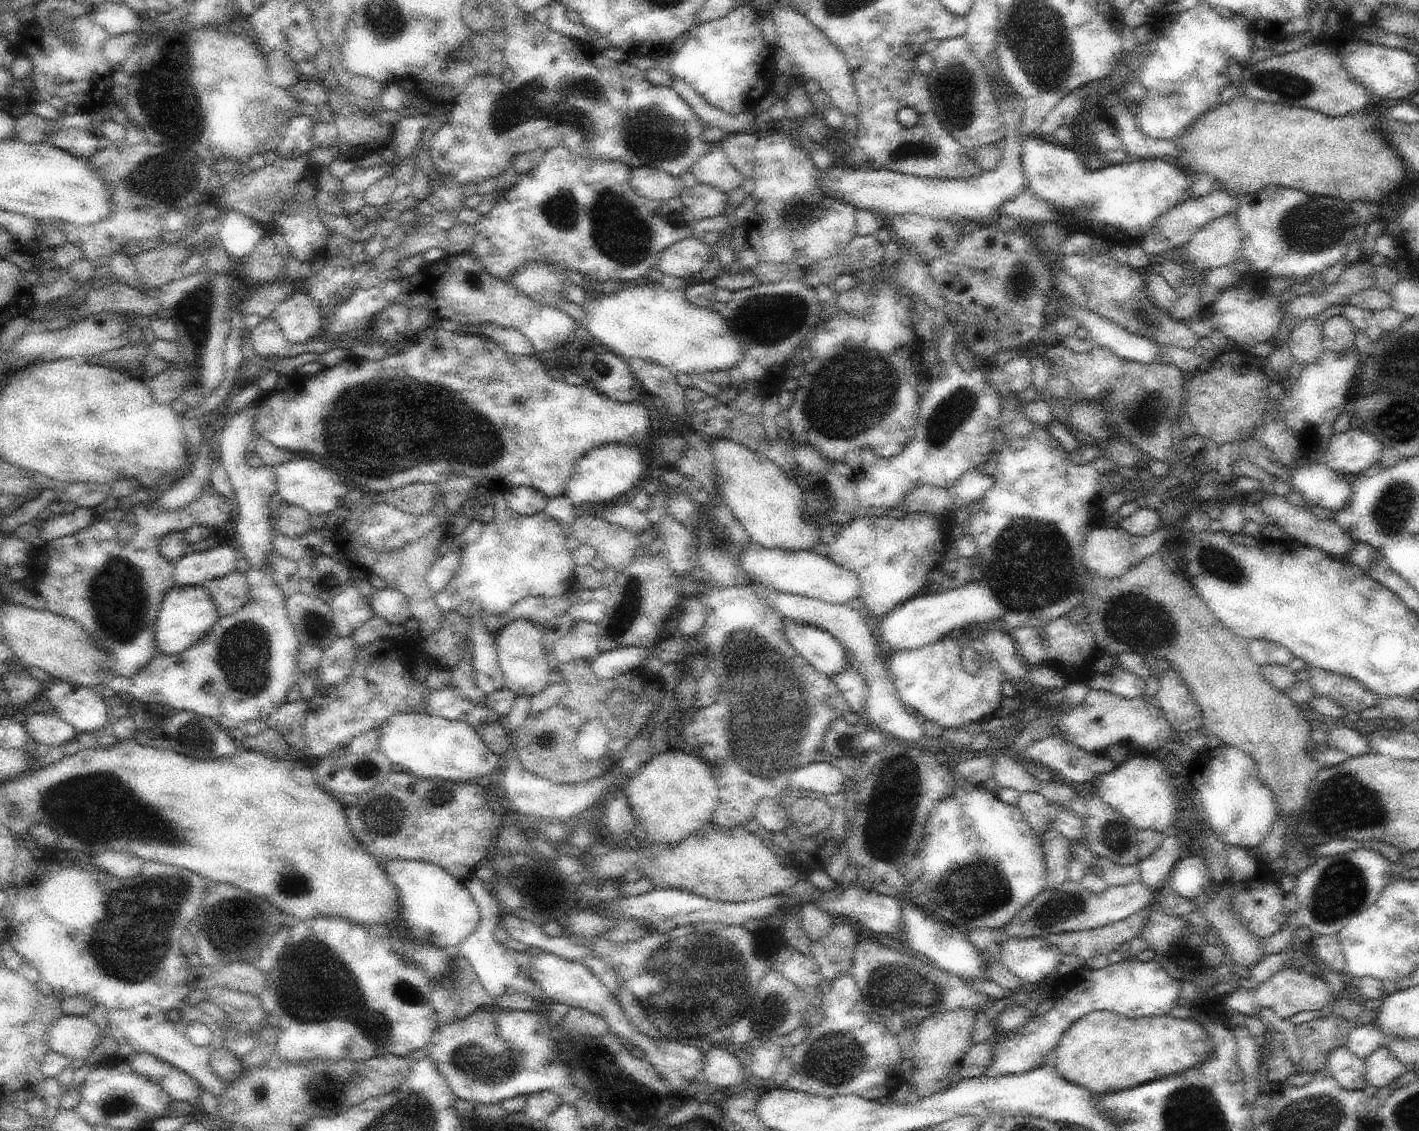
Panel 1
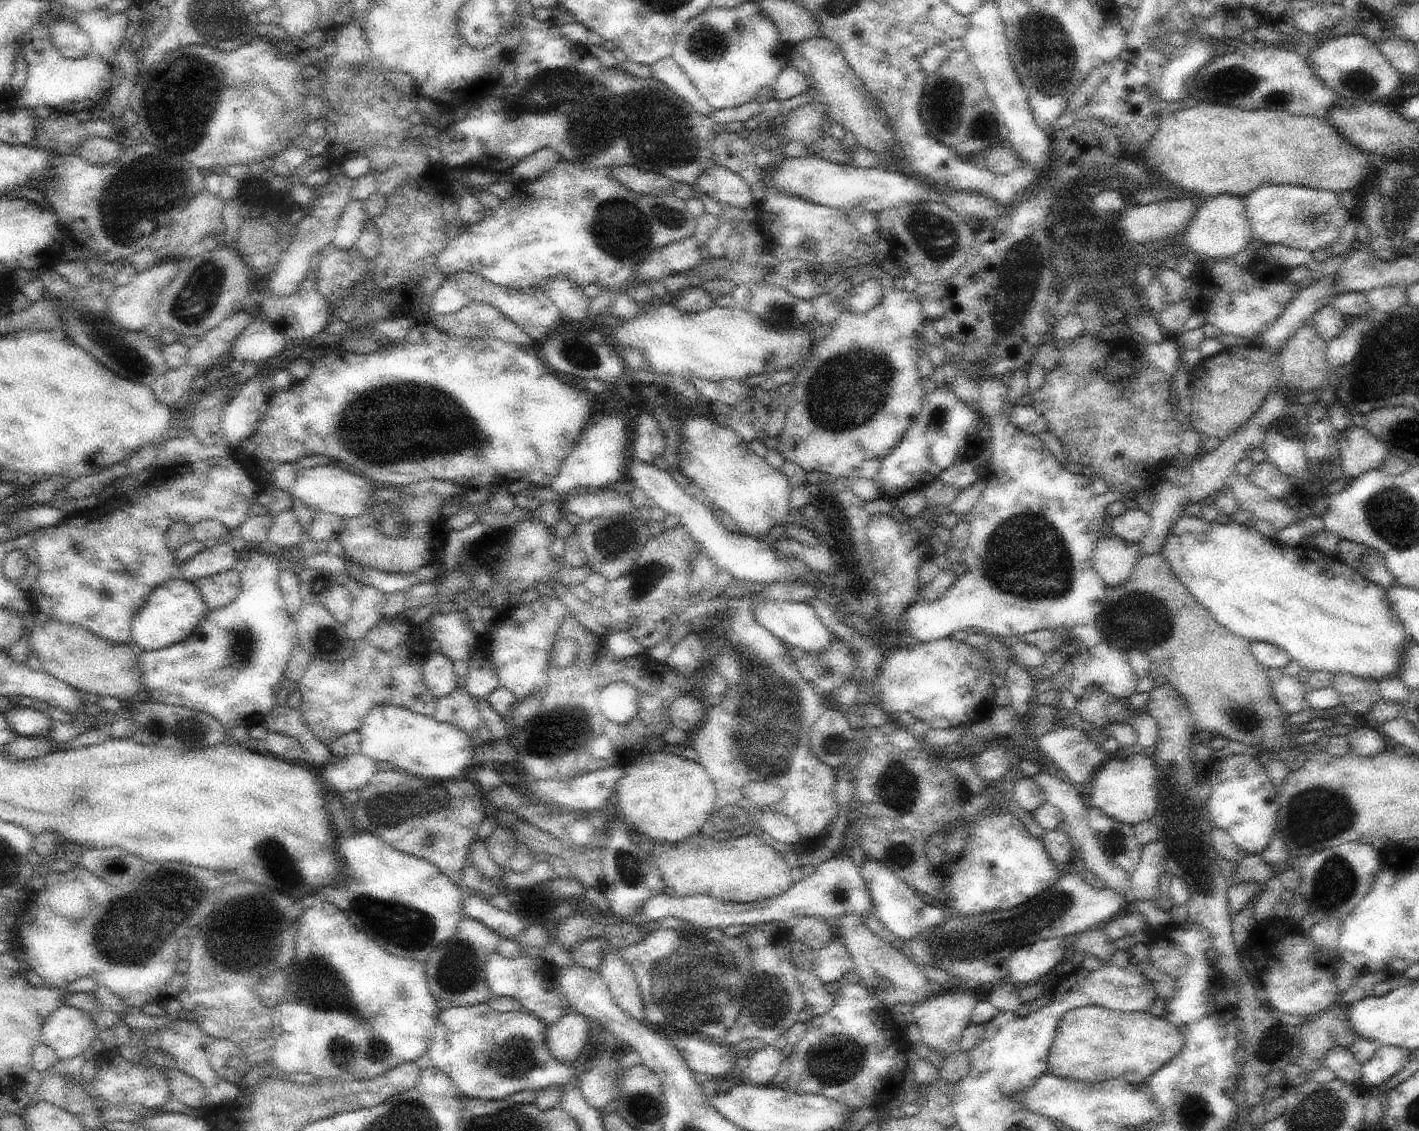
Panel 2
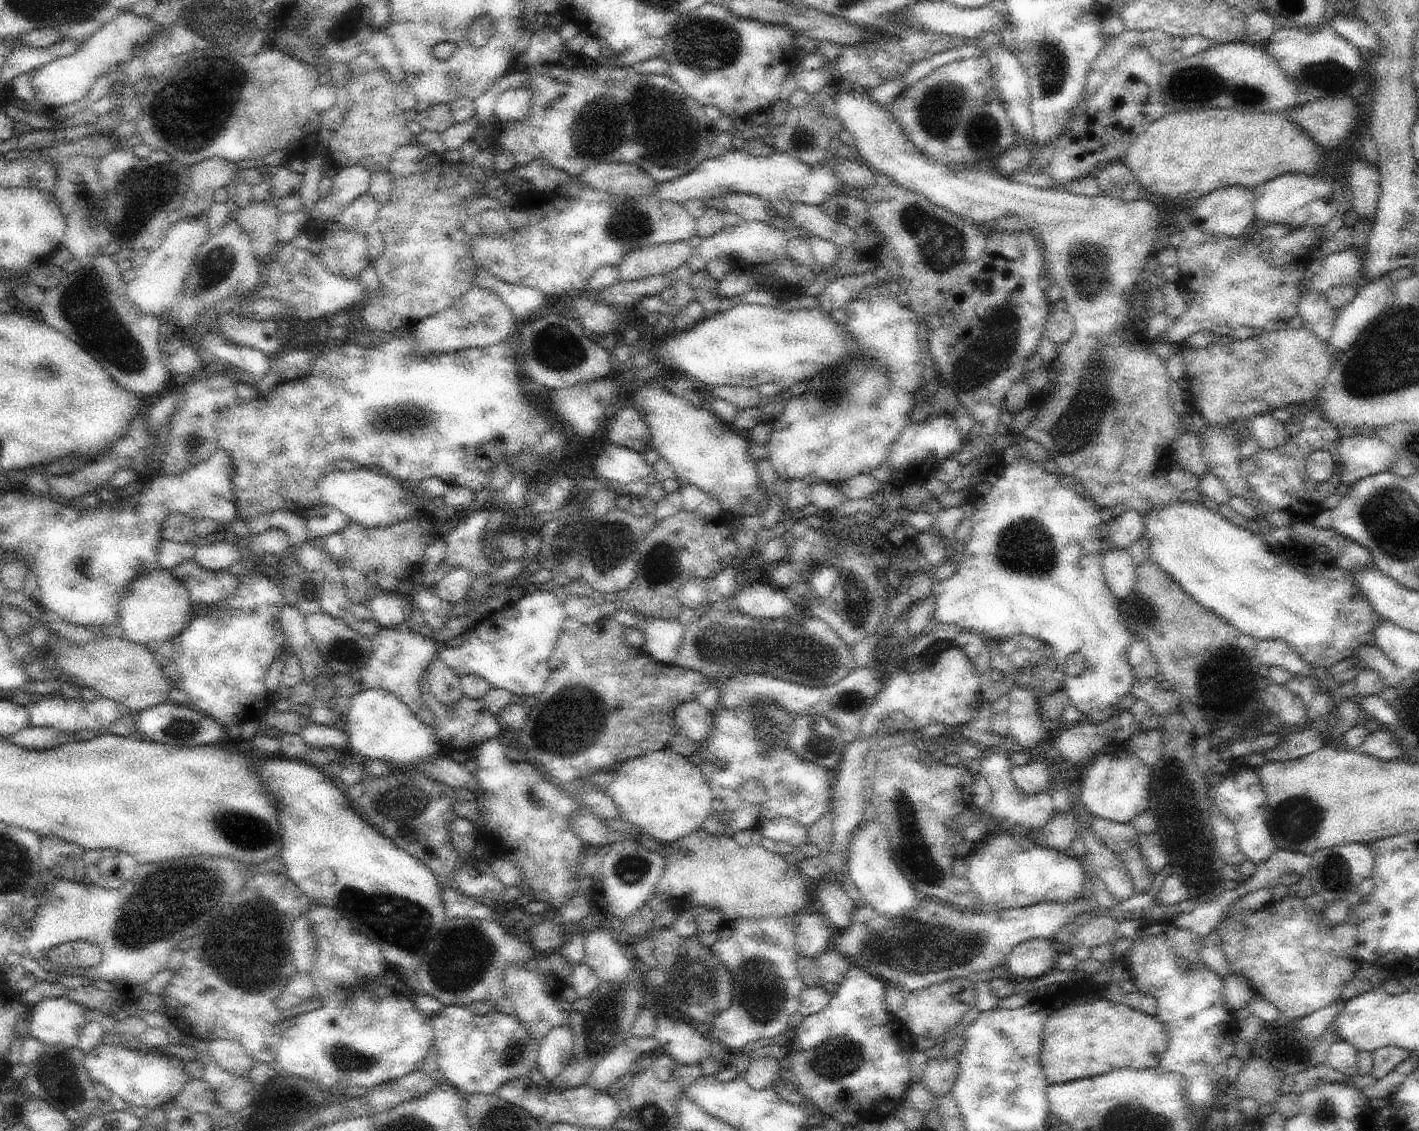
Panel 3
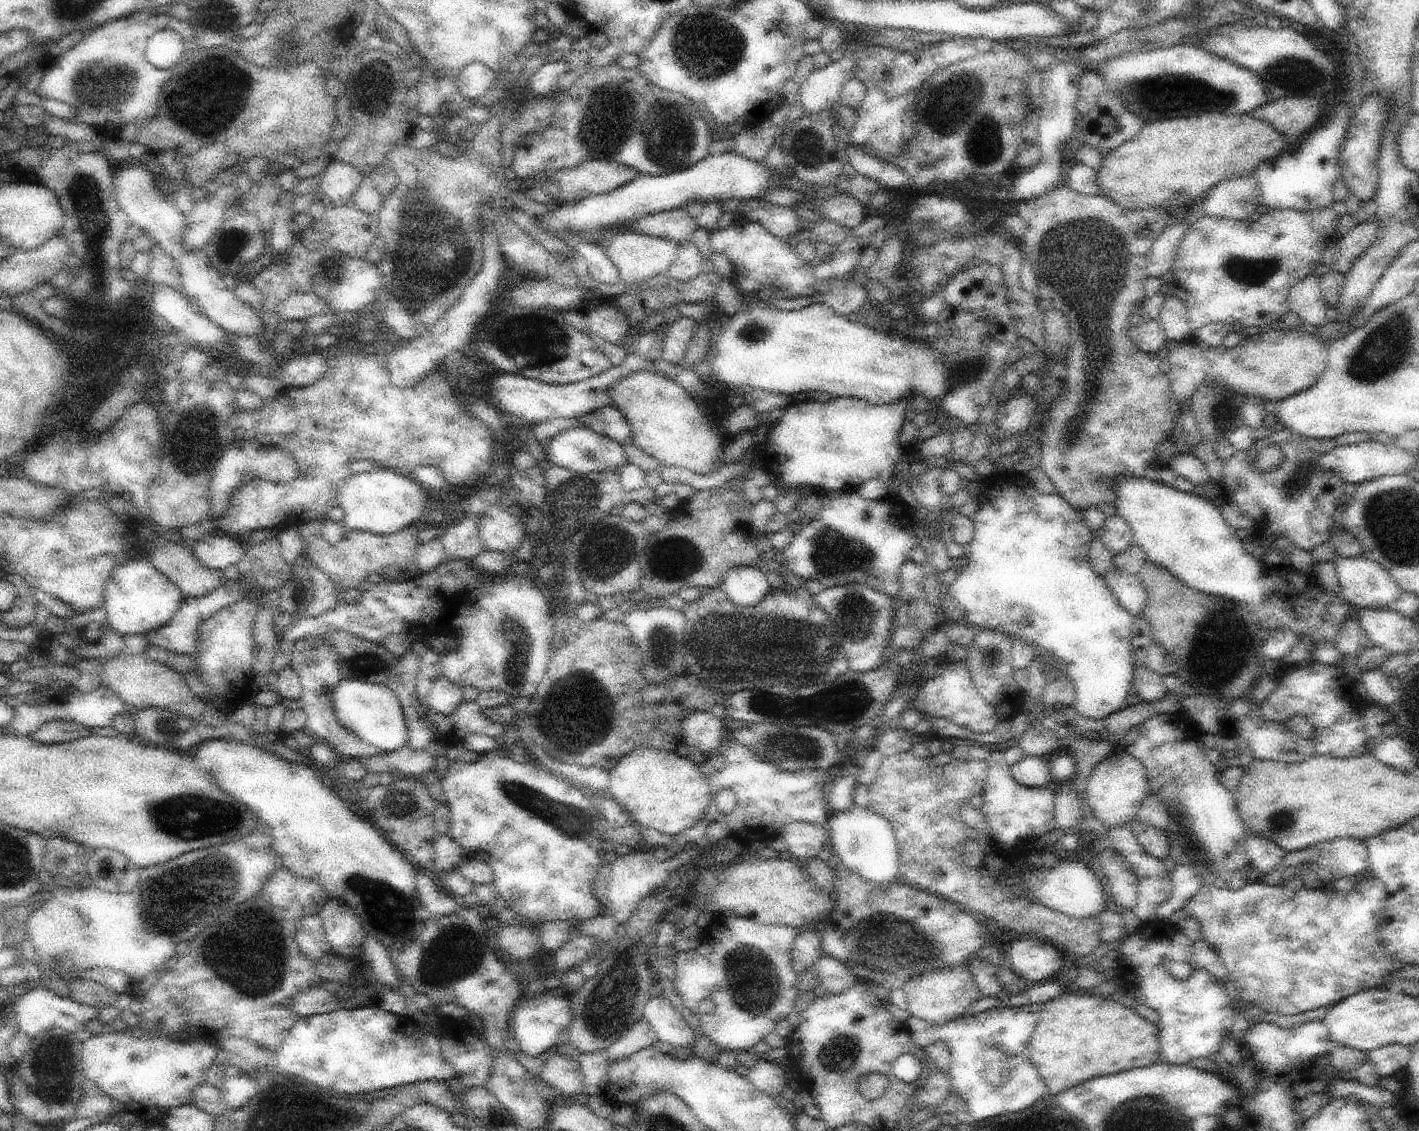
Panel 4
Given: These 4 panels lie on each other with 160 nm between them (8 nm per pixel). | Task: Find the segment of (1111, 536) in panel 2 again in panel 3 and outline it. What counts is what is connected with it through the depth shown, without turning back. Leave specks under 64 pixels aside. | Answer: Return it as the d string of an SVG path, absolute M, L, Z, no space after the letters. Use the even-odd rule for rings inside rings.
M1111 548L1101 553L1101 566L1106 585L1118 599L1134 596L1137 582L1137 565L1126 548Z

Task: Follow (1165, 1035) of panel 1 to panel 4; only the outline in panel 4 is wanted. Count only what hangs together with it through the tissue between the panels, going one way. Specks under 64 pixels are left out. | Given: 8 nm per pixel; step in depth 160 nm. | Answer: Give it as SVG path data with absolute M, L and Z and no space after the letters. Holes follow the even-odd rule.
M1098 991L1083 994L1064 992L1062 996L1046 1002L1032 1034L1029 1050L1040 1078L1053 1096L1100 1076L1119 1074L1132 1068L1150 1067L1162 1058L1159 1026L1142 1018L1134 1009L1126 1008L1109 998L1102 998Z

